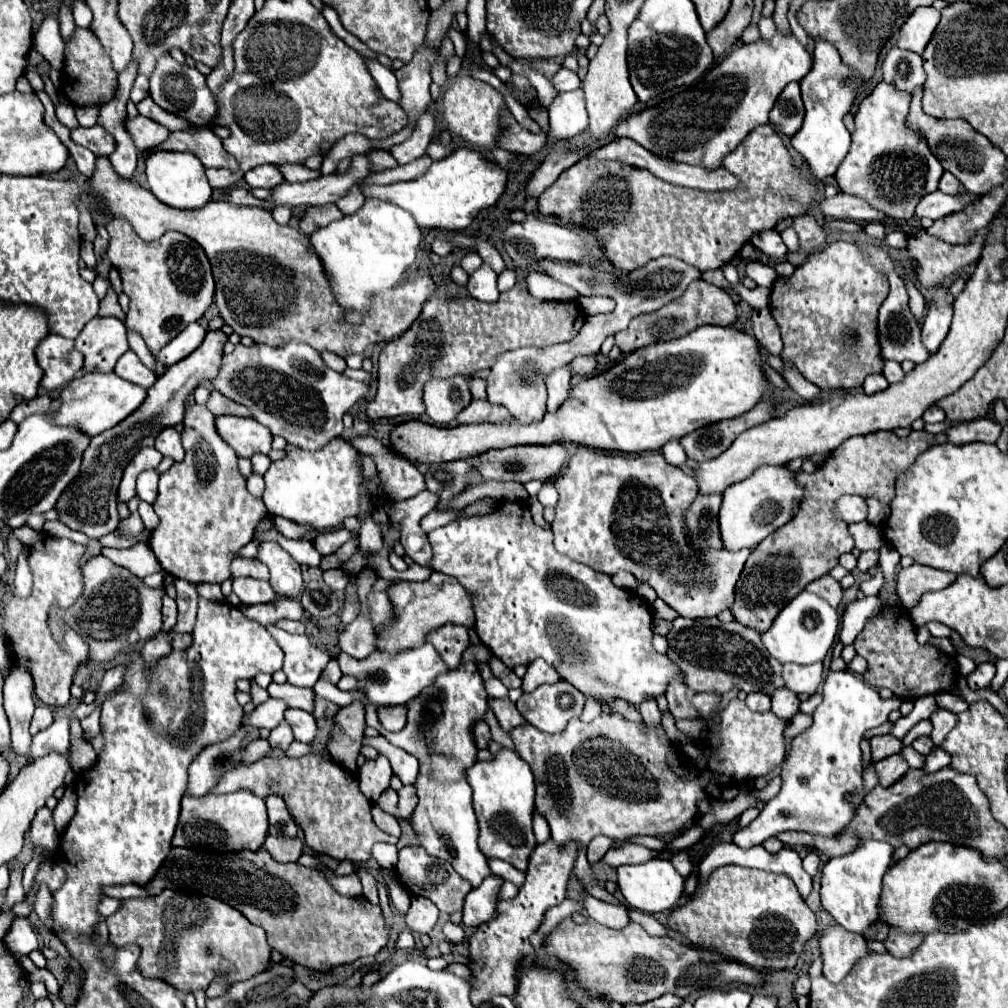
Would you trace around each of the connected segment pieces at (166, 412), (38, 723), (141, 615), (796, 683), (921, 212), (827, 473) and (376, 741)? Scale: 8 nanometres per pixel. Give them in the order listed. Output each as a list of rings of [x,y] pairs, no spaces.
[[[208,331],[202,345],[190,353],[190,357],[184,357],[182,361],[170,365],[162,377],[156,379],[156,383],[148,389],[146,401],[142,407],[138,407],[126,421],[120,421],[116,427],[96,435],[90,439],[88,449],[82,453],[82,467],[80,473],[74,477],[74,481],[66,487],[66,491],[56,501],[54,509],[60,513],[60,521],[68,525],[74,531],[82,531],[84,535],[92,539],[100,539],[102,535],[108,535],[116,531],[120,517],[116,511],[116,491],[122,479],[122,473],[126,465],[132,461],[138,449],[152,447],[156,435],[166,429],[182,423],[184,417],[184,403],[188,395],[202,383],[210,381],[218,375],[220,363],[222,363],[222,349],[228,341],[228,335],[218,331]]]
[[[38,707],[36,709],[36,713],[34,713],[34,717],[32,717],[32,725],[30,725],[30,733],[32,735],[36,735],[38,731],[42,731],[42,729],[46,729],[46,727],[50,727],[52,725],[52,711],[50,711],[50,707]]]
[[[96,555],[86,561],[82,567],[84,577],[84,591],[76,599],[76,603],[68,609],[52,607],[50,609],[50,631],[52,637],[62,645],[64,633],[68,629],[76,631],[88,645],[88,661],[96,663],[108,663],[118,653],[128,653],[138,643],[152,639],[162,631],[162,615],[158,597],[162,597],[162,587],[150,589],[144,585],[144,581],[136,575],[132,575],[128,569],[114,565],[104,555]]]
[[[786,663],[782,669],[782,677],[790,691],[814,695],[818,683],[822,681],[822,663],[814,663],[814,665]]]
[[[934,191],[926,197],[922,197],[922,201],[918,203],[916,207],[916,215],[922,219],[922,217],[930,217],[930,219],[940,219],[940,217],[946,217],[954,211],[958,211],[958,207],[962,209],[966,203],[974,201],[978,195],[970,195],[970,193],[964,193],[962,197],[956,197],[956,195],[946,195],[942,191]]]
[[[878,431],[850,437],[834,449],[834,453],[830,453],[830,457],[820,463],[814,473],[796,471],[796,481],[804,487],[798,513],[750,553],[736,585],[736,603],[732,607],[736,621],[756,631],[768,629],[770,621],[774,621],[786,603],[804,591],[808,583],[836,567],[842,553],[850,553],[854,549],[848,525],[834,517],[836,501],[846,493],[862,493],[862,497],[874,497],[890,503],[894,499],[896,477],[902,475],[920,453],[944,441],[944,433],[932,435],[926,431],[912,431],[908,437],[896,437],[890,431]]]
[[[380,735],[380,737],[374,737],[374,739],[372,739],[372,737],[366,737],[364,743],[376,747],[380,753],[384,753],[384,755],[390,759],[392,769],[396,771],[394,775],[396,775],[404,785],[414,785],[414,781],[416,781],[416,777],[418,777],[418,761],[416,761],[410,753],[406,753],[404,749],[394,747],[394,745],[388,743],[382,735]]]

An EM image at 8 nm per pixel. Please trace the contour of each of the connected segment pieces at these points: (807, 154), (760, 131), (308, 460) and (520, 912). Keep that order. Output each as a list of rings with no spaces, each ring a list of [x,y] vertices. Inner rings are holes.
[[[816,41],[812,69],[800,81],[800,87],[802,87],[806,117],[800,131],[792,135],[790,145],[794,147],[794,151],[798,151],[804,157],[812,175],[822,181],[836,173],[838,165],[842,163],[842,157],[846,157],[850,149],[850,133],[844,127],[842,117],[850,111],[860,91],[860,81],[856,79],[852,69],[846,69],[846,65],[842,65],[838,51],[830,47],[828,41]]]
[[[770,125],[754,129],[736,147],[736,151],[732,151],[724,159],[724,169],[734,173],[742,181],[742,187],[734,191],[700,191],[678,187],[668,181],[656,179],[646,169],[638,169],[620,161],[598,161],[594,157],[584,157],[570,169],[562,171],[558,181],[554,181],[538,197],[538,211],[546,217],[556,215],[564,223],[574,223],[592,231],[592,235],[598,239],[600,251],[604,253],[604,259],[626,273],[644,267],[648,261],[662,255],[678,257],[688,265],[696,265],[700,271],[720,269],[740,251],[744,243],[750,241],[754,233],[762,229],[774,229],[774,225],[784,217],[804,215],[816,197],[814,183],[804,179],[800,171],[794,169],[788,149]]]
[[[336,437],[318,453],[304,449],[288,449],[286,459],[274,461],[264,473],[264,505],[270,515],[282,515],[296,523],[310,523],[314,527],[332,527],[342,523],[346,517],[358,515],[360,499],[360,475],[356,467],[356,449]]]
[[[548,839],[530,855],[528,871],[526,871],[526,883],[518,891],[518,895],[510,901],[498,901],[496,903],[496,915],[494,919],[482,923],[476,933],[468,941],[468,957],[470,957],[470,971],[472,977],[468,979],[472,991],[470,1001],[474,1005],[482,1005],[484,1001],[490,1001],[490,997],[496,995],[508,995],[512,997],[516,991],[518,981],[518,963],[520,959],[532,951],[532,945],[528,937],[540,927],[544,913],[562,903],[566,897],[566,883],[570,879],[576,855],[578,855],[578,843],[568,841],[566,845],[558,845],[556,841]]]

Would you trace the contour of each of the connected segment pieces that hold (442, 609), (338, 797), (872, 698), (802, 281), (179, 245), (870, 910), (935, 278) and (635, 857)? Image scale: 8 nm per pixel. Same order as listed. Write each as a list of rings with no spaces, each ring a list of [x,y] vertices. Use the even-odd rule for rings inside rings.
[[[434,571],[422,583],[396,581],[388,587],[390,603],[394,605],[394,621],[390,625],[378,627],[376,631],[376,649],[388,655],[396,655],[406,649],[420,647],[426,641],[426,635],[446,623],[458,623],[464,627],[474,627],[474,613],[470,605],[470,595],[462,585],[444,573]]]
[[[304,755],[298,759],[264,757],[252,765],[240,765],[238,769],[226,771],[210,793],[232,793],[240,789],[248,789],[262,799],[268,797],[268,789],[272,789],[286,801],[288,811],[302,827],[306,845],[338,861],[350,859],[360,863],[372,857],[370,851],[374,843],[398,843],[398,837],[392,837],[374,825],[372,803],[362,797],[358,779],[332,759],[322,759],[320,755]]]
[[[830,671],[824,689],[824,701],[814,711],[814,725],[792,739],[792,747],[782,765],[780,793],[770,799],[762,813],[742,829],[732,833],[732,843],[740,849],[762,845],[780,831],[804,831],[810,835],[838,837],[852,821],[856,807],[848,803],[848,795],[864,793],[862,779],[862,735],[888,721],[888,713],[900,709],[902,699],[882,699],[878,691],[866,685],[852,671]]]
[[[834,241],[830,245],[826,245],[824,249],[820,251],[814,251],[810,253],[798,267],[796,271],[786,277],[786,279],[776,279],[776,283],[772,285],[772,293],[770,293],[770,311],[772,311],[772,317],[774,321],[778,323],[778,327],[782,329],[782,341],[784,341],[784,349],[782,349],[782,361],[790,361],[794,363],[794,367],[814,385],[818,385],[820,389],[854,389],[854,387],[860,387],[864,383],[864,379],[872,373],[882,373],[882,365],[884,365],[884,359],[882,359],[882,353],[880,353],[880,343],[878,343],[878,309],[880,305],[884,303],[888,295],[888,281],[886,281],[886,275],[876,271],[862,255],[860,251],[856,249],[854,243],[848,243],[848,241]]]
[[[112,219],[106,225],[110,233],[108,257],[118,269],[122,289],[130,297],[126,311],[126,329],[142,335],[146,347],[156,355],[162,345],[168,345],[188,323],[198,321],[214,299],[214,279],[204,249],[190,237],[166,231],[156,241],[142,241],[134,229],[122,221]]]
[[[864,841],[850,855],[832,857],[822,869],[822,907],[840,923],[844,929],[864,933],[878,919],[878,903],[882,877],[890,867],[894,847],[884,841]]]
[[[924,229],[914,233],[914,235],[910,235],[908,237],[908,253],[918,263],[916,277],[922,283],[922,287],[928,287],[928,289],[930,287],[938,287],[946,279],[952,279],[952,277],[964,273],[970,265],[974,265],[978,261],[978,257],[980,257],[986,233],[988,233],[988,229],[982,229],[980,233],[976,233],[974,239],[970,239],[970,245],[950,245],[950,243],[938,241],[936,237],[930,237]]]
[[[626,845],[626,847],[620,847],[620,849],[610,849],[606,855],[604,855],[604,861],[612,867],[616,865],[626,865],[626,863],[644,863],[648,859],[654,859],[658,857],[658,851],[654,849],[646,849],[642,845]]]

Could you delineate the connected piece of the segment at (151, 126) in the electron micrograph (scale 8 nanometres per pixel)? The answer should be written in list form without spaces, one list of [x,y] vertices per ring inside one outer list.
[[[126,117],[124,121],[126,125],[126,131],[130,133],[134,145],[140,149],[140,151],[146,151],[150,147],[156,147],[160,145],[170,131],[166,131],[162,125],[158,125],[156,121],[150,121],[148,117]]]

